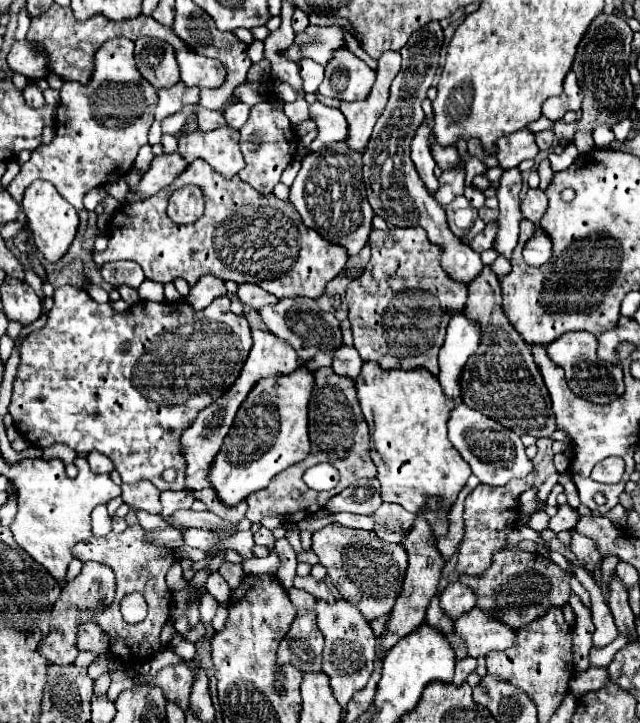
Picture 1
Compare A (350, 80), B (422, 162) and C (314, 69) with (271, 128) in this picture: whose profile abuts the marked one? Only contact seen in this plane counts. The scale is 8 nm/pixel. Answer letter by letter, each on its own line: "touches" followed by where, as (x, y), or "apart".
A: apart
B: apart
C: apart

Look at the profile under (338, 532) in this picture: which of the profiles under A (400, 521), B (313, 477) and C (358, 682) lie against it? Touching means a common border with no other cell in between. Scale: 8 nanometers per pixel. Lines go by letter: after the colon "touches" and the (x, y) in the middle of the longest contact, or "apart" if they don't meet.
A: touches (385, 540)
B: apart
C: touches (357, 608)

